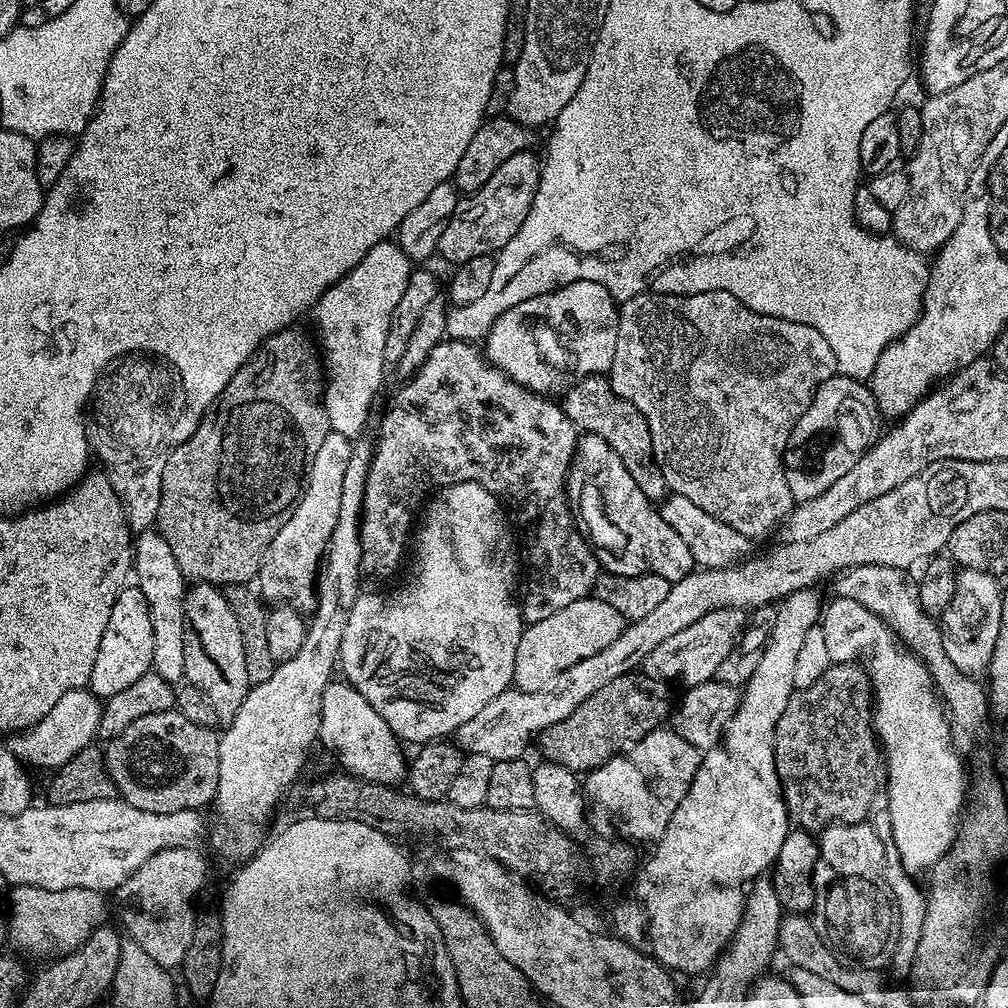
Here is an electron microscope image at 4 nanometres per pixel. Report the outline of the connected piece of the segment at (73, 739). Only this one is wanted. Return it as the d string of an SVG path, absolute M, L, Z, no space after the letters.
M87 687L75 688L58 698L54 710L50 710L50 714L42 718L42 722L24 732L11 733L6 743L10 751L20 759L21 764L33 769L36 767L55 770L70 762L70 758L74 758L78 750L89 747L97 739L101 709L101 701L93 696Z

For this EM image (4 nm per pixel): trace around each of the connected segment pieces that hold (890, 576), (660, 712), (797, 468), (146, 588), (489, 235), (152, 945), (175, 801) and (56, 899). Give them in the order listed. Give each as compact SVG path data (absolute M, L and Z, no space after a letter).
M863 564L847 569L835 579L834 594L839 599L860 602L864 609L883 618L893 635L927 666L932 682L957 729L982 738L990 728L987 721L990 718L987 691L981 681L960 672L950 660L942 643L941 625L921 609L920 583L912 574L909 569L900 567Z
M642 670L627 672L614 678L614 682L602 686L598 694L590 694L590 698L586 698L586 702L582 702L578 710L574 710L568 718L563 718L562 722L557 722L540 732L538 744L540 743L540 752L544 755L541 757L547 763L560 764L577 774L587 774L595 768L600 768L607 760L619 756L629 746L650 735L655 728L661 727L669 719L674 707L674 696L672 700L672 692L668 688L671 688L669 681L656 680Z
M839 374L826 378L826 382L816 388L806 414L798 418L784 451L786 486L790 486L793 501L818 498L822 490L830 490L880 439L880 423L880 408L865 381Z
M159 530L139 533L134 540L134 584L142 590L150 610L150 622L154 626L154 658L151 671L157 672L163 680L180 682L184 680L186 666L186 642L184 641L184 594L186 581L174 554L162 538Z
M529 150L514 154L514 158L506 158L478 191L457 199L454 214L448 219L446 230L442 230L442 238L438 238L436 251L439 259L449 260L449 265L455 266L470 262L470 258L492 256L518 234L518 226L522 226L526 214L530 214L540 181L542 160L534 153Z
M164 848L154 858L146 858L134 874L130 874L115 889L116 912L128 931L127 939L142 946L158 966L176 970L183 965L186 950L190 950L190 938L194 938L194 922L198 911L192 903L204 884L208 868L202 857L191 848Z
M173 710L171 712L159 712L158 714L146 714L146 718L138 718L134 722L130 722L130 726L126 726L126 730L122 730L122 734L118 734L113 740L109 740L103 745L102 751L106 762L106 770L114 782L119 799L125 800L130 806L138 806L138 810L150 810L154 814L166 814L167 812L190 810L191 808L204 810L207 804L209 807L215 801L216 791L218 790L219 745L219 735L213 729L194 726L194 722L190 722L187 718L182 718L180 712Z
M17 887L12 900L12 912L7 913L8 940L16 943L24 952L33 952L36 956L44 956L47 952L52 954L67 954L79 948L93 928L101 923L104 916L105 897L94 890L85 888L71 888L70 894L52 894L52 890L34 889L33 892L24 892Z

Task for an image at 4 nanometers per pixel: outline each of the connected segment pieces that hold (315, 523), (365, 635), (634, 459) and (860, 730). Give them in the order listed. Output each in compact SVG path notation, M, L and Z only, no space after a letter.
M329 431L326 442L314 454L314 462L308 470L304 493L300 496L294 514L274 534L274 542L266 550L260 564L258 592L265 601L291 604L301 613L315 609L318 599L318 573L328 551L328 539L338 522L338 506L342 502L342 478L346 474L346 462L350 462L353 441L349 437Z
M472 480L450 484L446 488L439 489L435 495L427 501L428 509L426 509L427 504L423 509L424 525L416 536L416 565L412 568L412 577L401 588L396 588L385 596L380 592L368 591L357 596L356 601L348 609L346 630L340 639L338 653L338 668L341 673L344 671L343 679L351 684L354 690L358 690L358 694L362 694L362 698L366 698L366 702L370 702L370 706L374 706L374 710L382 714L382 718L386 718L386 726L394 730L397 738L404 742L413 740L416 746L423 745L427 741L439 741L441 738L451 737L464 722L469 722L478 710L482 710L486 702L490 702L498 694L513 687L514 658L518 654L518 642L526 627L524 618L520 615L517 593L516 596L512 593L512 587L516 584L518 548L517 545L516 548L512 545L512 536L504 525L505 509L501 501L497 500L496 495L490 490L486 490Z
M607 375L588 376L572 385L563 393L562 407L581 433L601 436L610 450L622 458L622 466L630 470L630 478L638 482L638 490L642 490L648 500L660 502L669 495L666 478L652 454L652 435L646 418L642 418L640 411L626 402L626 398L618 398L618 394L612 392L612 381Z
M859 663L833 664L832 667L826 670L826 674L822 674L822 678L818 678L818 682L814 682L814 686L806 686L805 688L795 689L792 697L790 698L790 702L786 702L786 710L782 710L782 718L778 718L778 726L774 730L774 738L776 739L776 745L774 746L774 762L776 763L778 778L780 779L780 790L784 794L784 805L788 807L788 819L797 829L811 834L819 834L823 832L825 828L829 828L831 824L862 824L873 815L874 806L872 806L872 803L875 802L876 795L878 795L879 792L881 795L882 792L882 748L878 743L878 737L874 727L874 693L872 690L872 678Z

